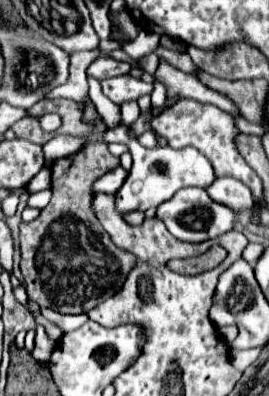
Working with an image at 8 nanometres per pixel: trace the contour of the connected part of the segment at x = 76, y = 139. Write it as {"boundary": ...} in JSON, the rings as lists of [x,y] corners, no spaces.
{"boundary":[[[116,126],[112,130],[106,130],[106,134],[86,134],[86,138],[80,136],[64,136],[58,134],[54,136],[50,142],[44,144],[44,156],[46,160],[50,158],[64,158],[66,154],[70,154],[72,146],[82,146],[88,144],[90,140],[94,142],[124,142],[130,152],[134,154],[134,166],[130,170],[130,176],[126,178],[126,184],[122,184],[122,188],[116,192],[116,208],[120,214],[130,212],[130,210],[148,210],[148,208],[156,208],[158,204],[166,202],[172,198],[174,192],[178,192],[180,188],[186,186],[196,186],[196,188],[208,188],[214,180],[216,180],[216,172],[210,164],[210,160],[200,154],[196,148],[182,148],[182,150],[174,150],[170,146],[166,148],[144,148],[140,146],[140,142],[130,140],[126,128]]]}

